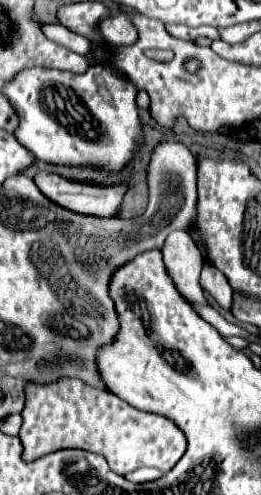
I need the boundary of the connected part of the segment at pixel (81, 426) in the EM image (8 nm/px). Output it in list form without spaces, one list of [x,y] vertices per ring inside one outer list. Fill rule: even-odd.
[[[64,377],[52,385],[28,385],[26,389],[26,407],[22,411],[24,425],[20,429],[20,439],[24,445],[24,459],[32,461],[34,457],[42,457],[56,449],[86,449],[92,453],[100,453],[110,469],[118,475],[126,475],[136,471],[138,467],[156,467],[162,473],[168,473],[184,455],[186,451],[186,437],[184,433],[166,417],[156,413],[138,411],[114,393],[102,393],[80,379]]]

